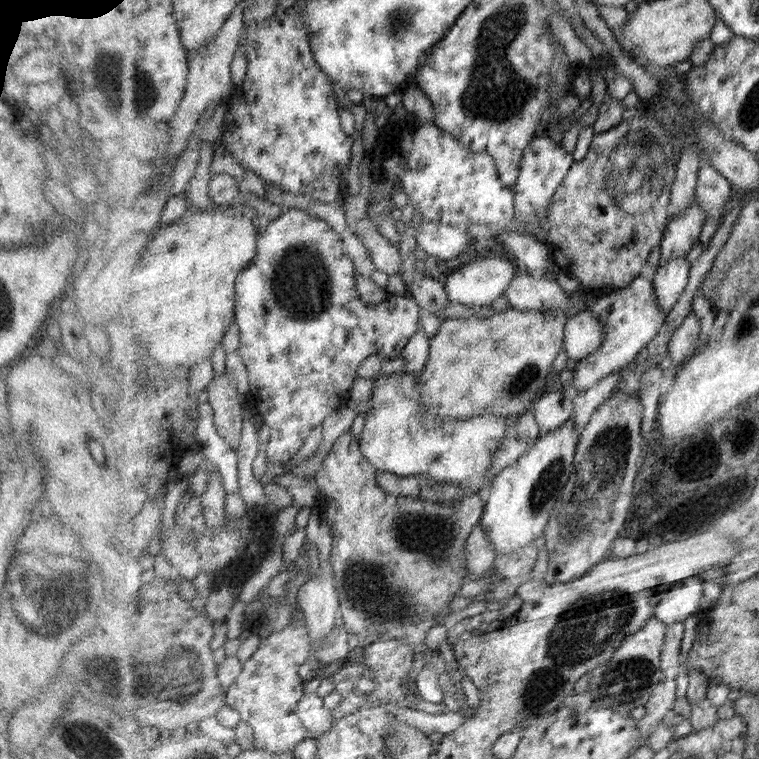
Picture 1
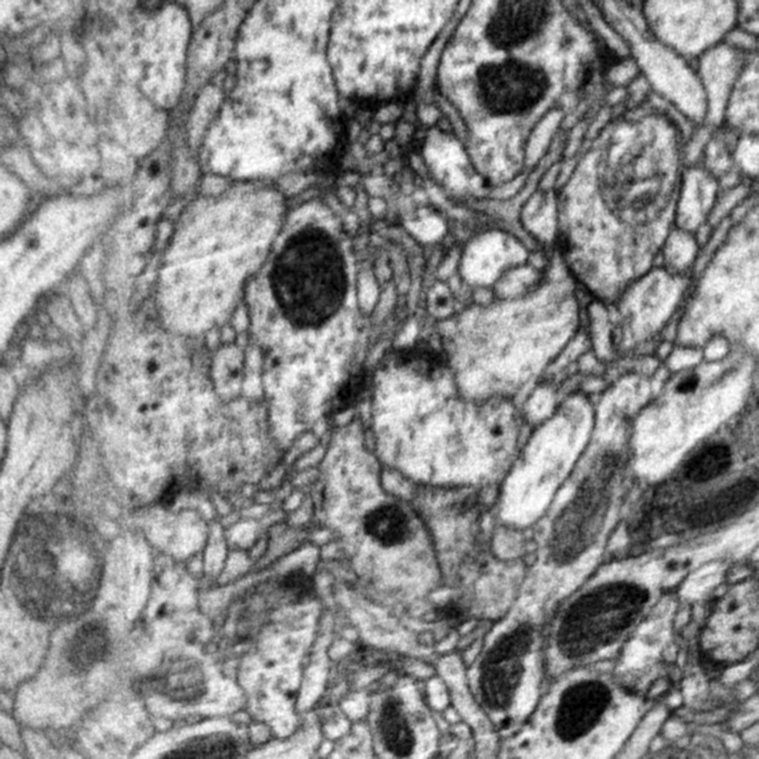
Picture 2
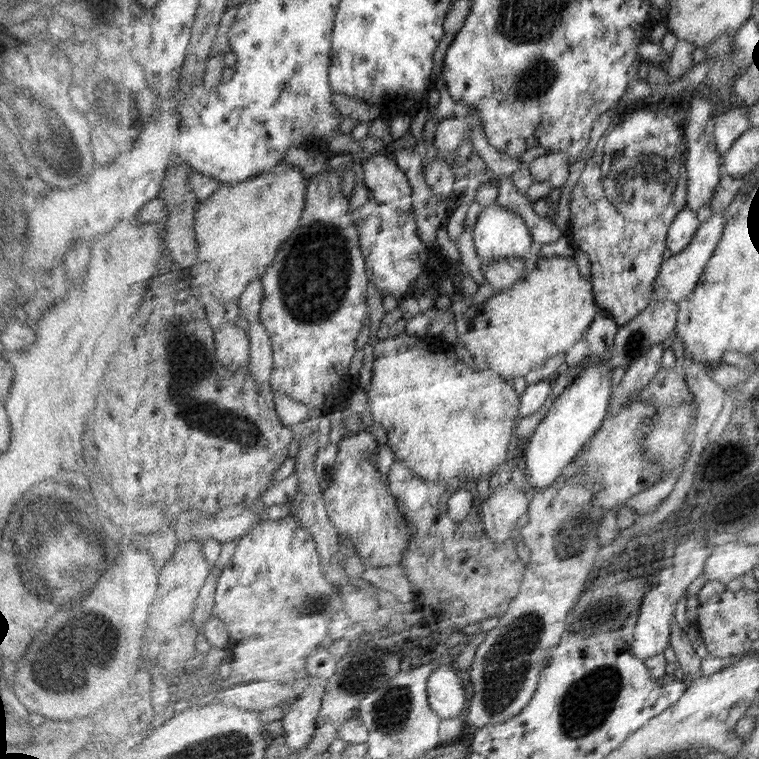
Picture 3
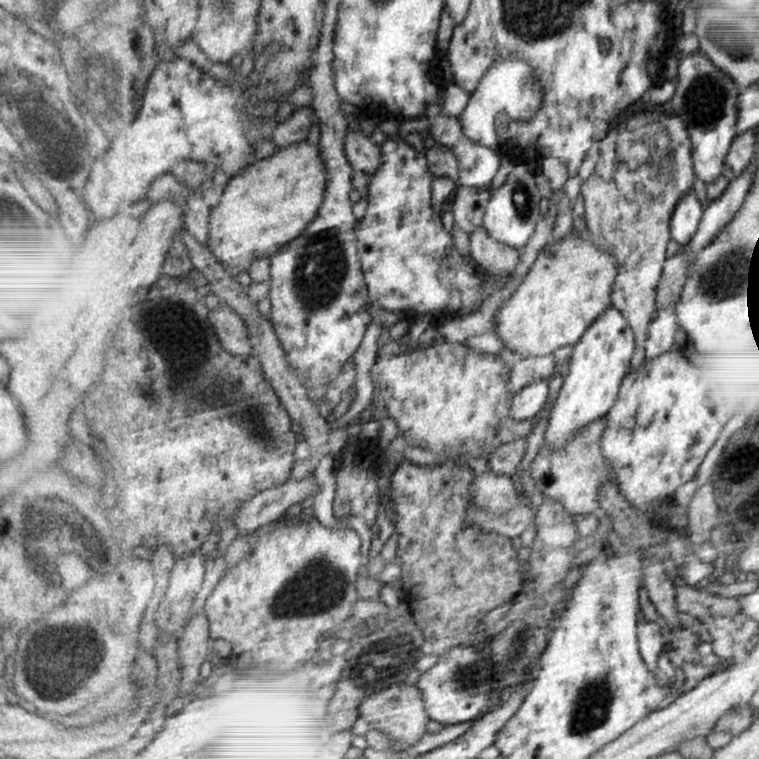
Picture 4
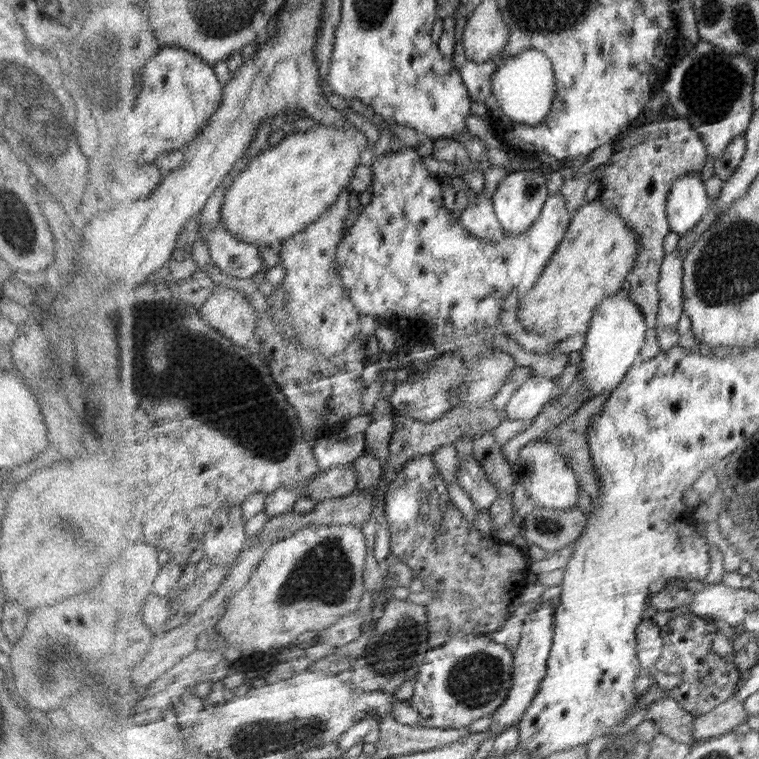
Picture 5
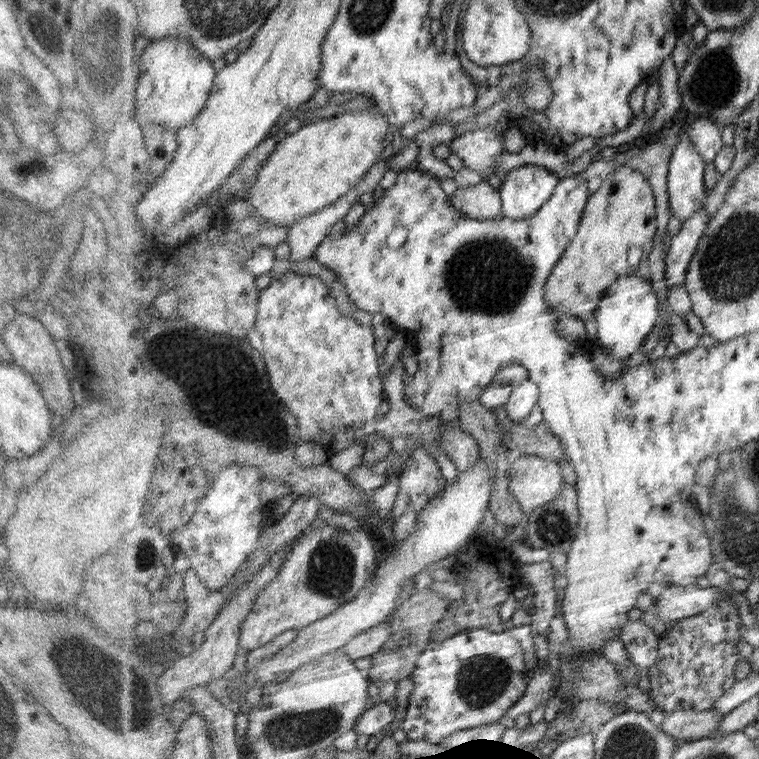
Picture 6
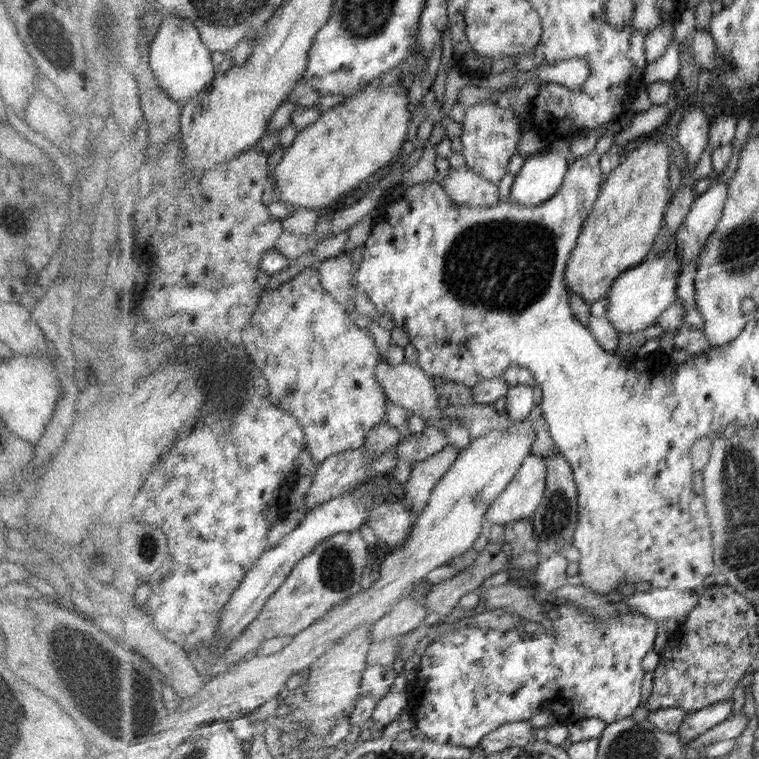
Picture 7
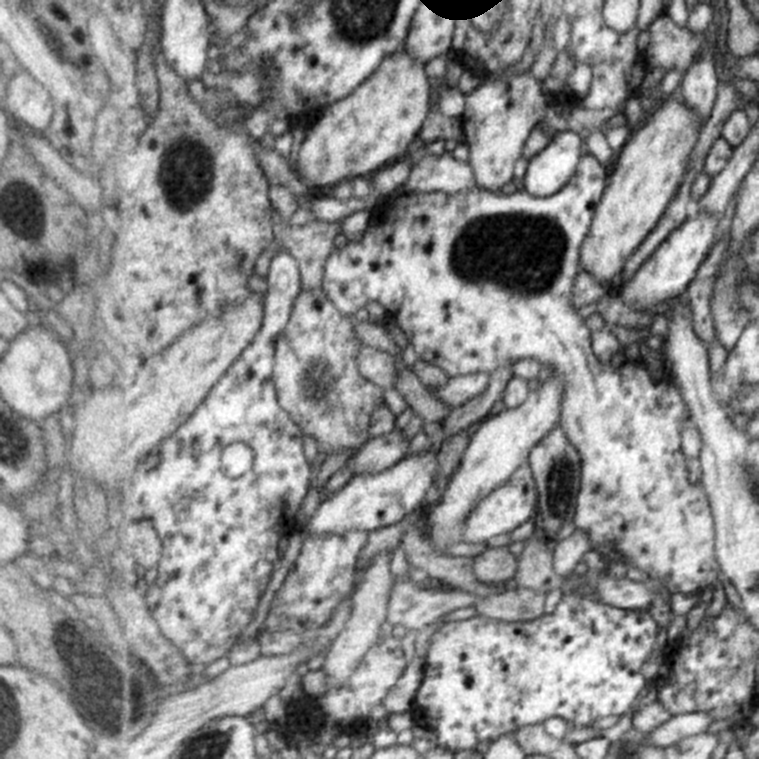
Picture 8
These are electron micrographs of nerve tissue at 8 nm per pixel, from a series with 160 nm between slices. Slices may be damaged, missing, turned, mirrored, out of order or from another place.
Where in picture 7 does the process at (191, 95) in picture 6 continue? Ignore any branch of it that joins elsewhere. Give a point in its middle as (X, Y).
(184, 66)

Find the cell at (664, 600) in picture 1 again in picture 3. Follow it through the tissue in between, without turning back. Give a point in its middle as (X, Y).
(728, 562)

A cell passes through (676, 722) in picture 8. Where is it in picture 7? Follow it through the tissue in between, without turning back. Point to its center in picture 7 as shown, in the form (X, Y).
(697, 725)

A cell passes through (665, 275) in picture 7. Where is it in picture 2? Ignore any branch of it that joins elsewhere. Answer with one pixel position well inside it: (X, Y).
(554, 449)

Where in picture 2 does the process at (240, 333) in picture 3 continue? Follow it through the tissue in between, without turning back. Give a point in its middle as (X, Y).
(229, 368)

